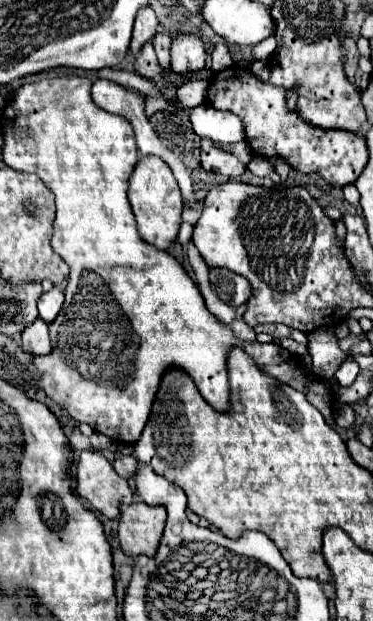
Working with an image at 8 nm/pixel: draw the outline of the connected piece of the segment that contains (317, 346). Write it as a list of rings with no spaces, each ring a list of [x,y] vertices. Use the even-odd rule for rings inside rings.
[[[331,328],[315,330],[313,334],[307,334],[309,338],[309,354],[313,358],[313,372],[321,378],[331,378],[335,370],[341,366],[345,358],[351,358],[349,354],[341,352],[337,346],[337,336]]]

